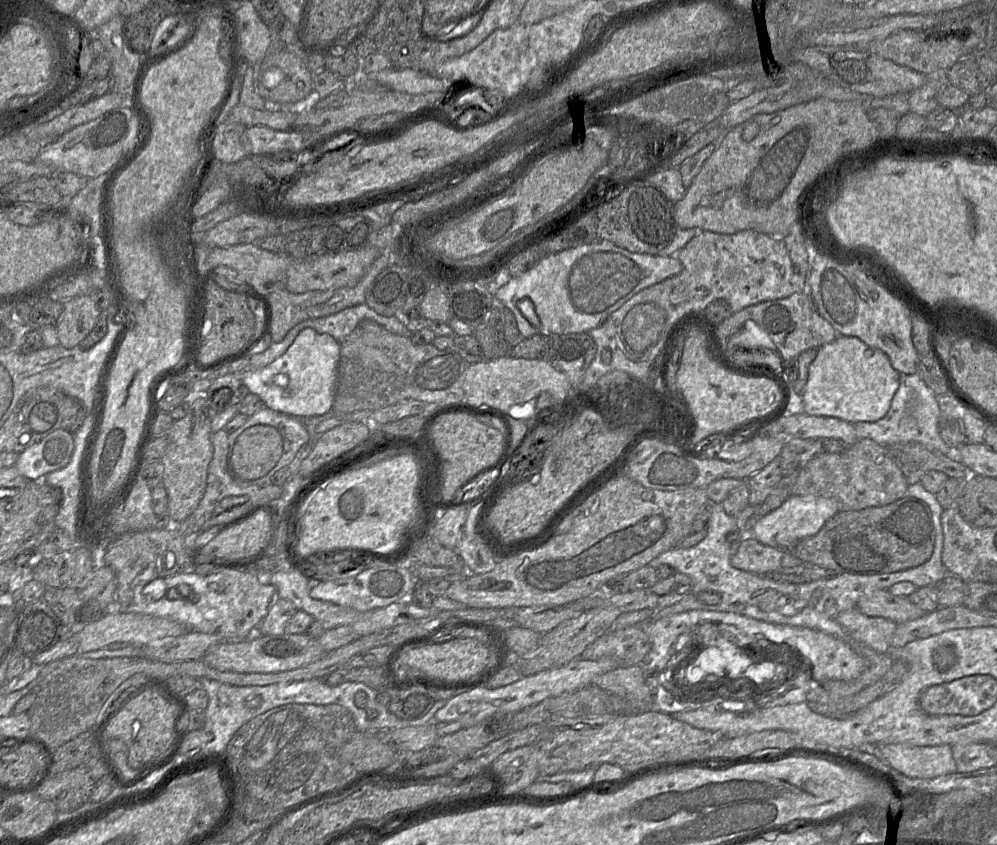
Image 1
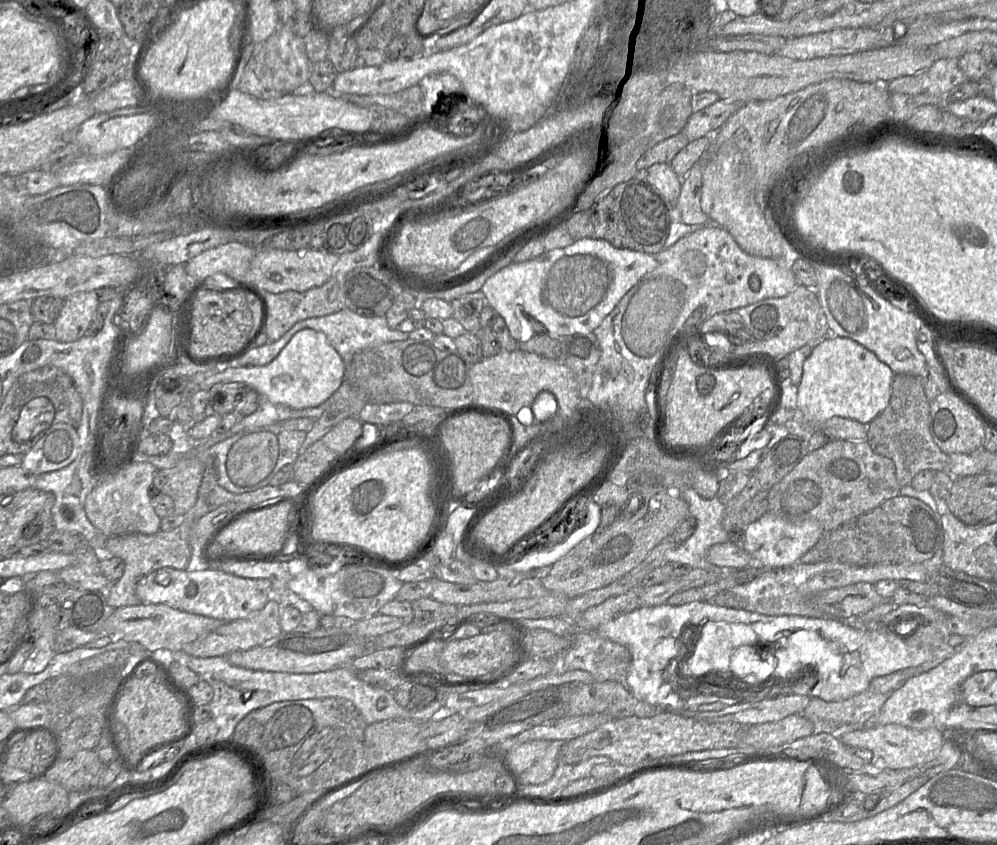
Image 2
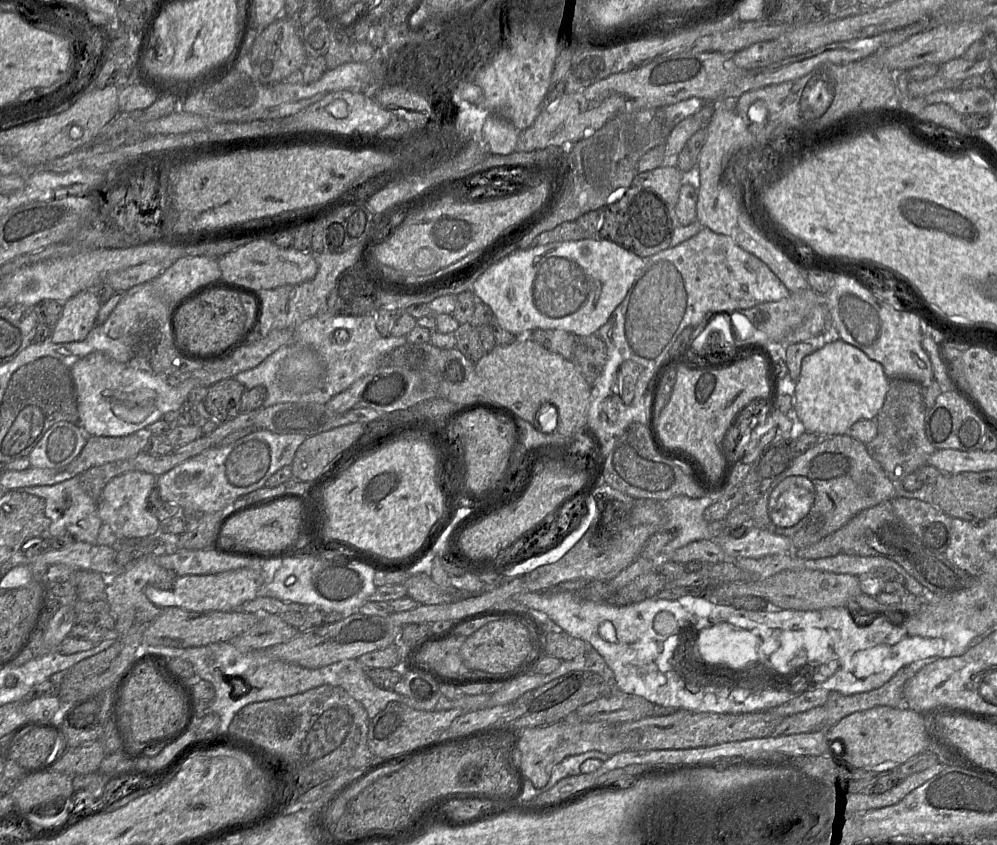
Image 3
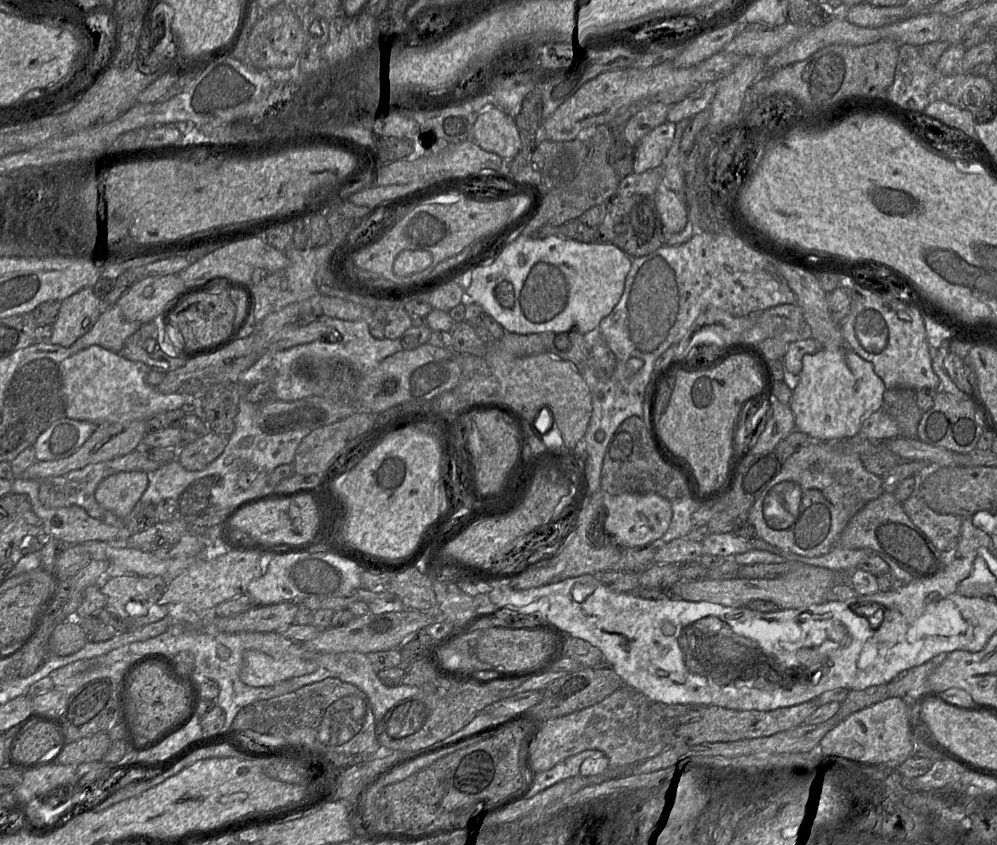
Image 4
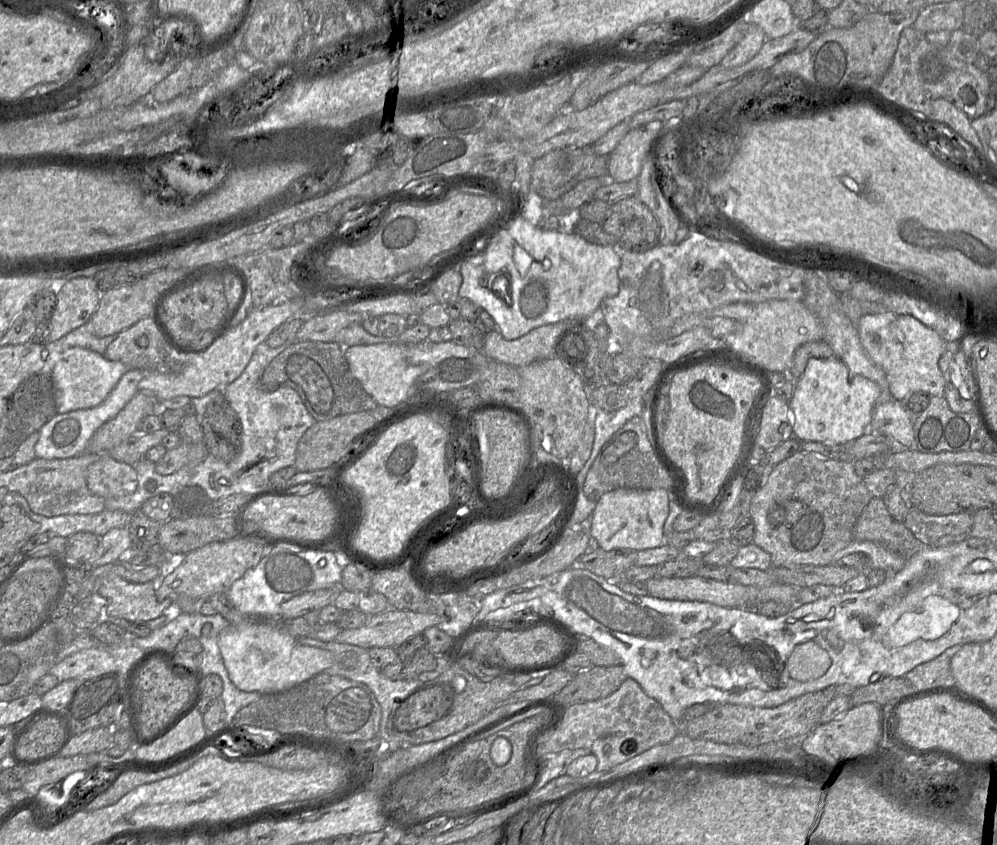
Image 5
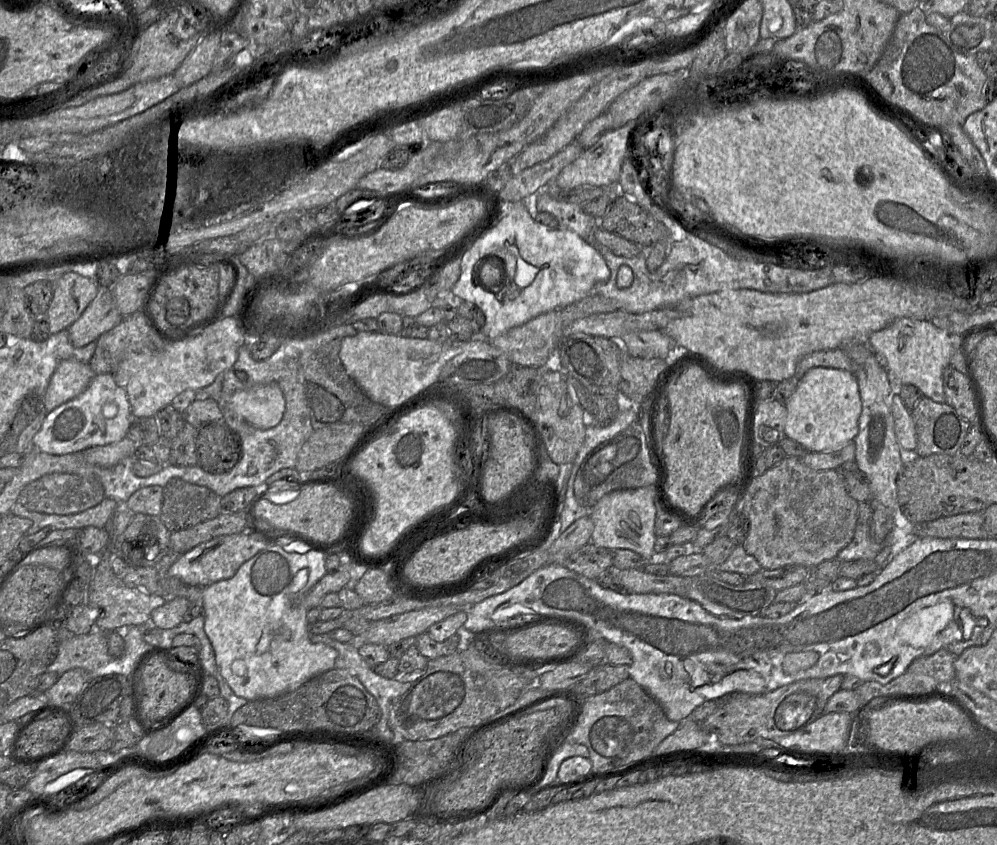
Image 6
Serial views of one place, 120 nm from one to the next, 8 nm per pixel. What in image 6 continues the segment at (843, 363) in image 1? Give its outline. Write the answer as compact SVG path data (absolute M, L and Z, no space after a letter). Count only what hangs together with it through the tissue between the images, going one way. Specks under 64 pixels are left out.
M813 367L799 380L795 392L785 403L785 435L802 444L809 452L821 452L854 441L859 431L862 403L857 378L854 374L835 368Z

